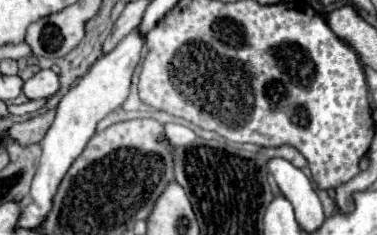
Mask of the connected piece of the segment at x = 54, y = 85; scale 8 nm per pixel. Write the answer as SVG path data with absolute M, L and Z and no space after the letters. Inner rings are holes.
M52 69L38 71L32 79L24 83L22 91L28 99L48 99L58 91L58 75Z

